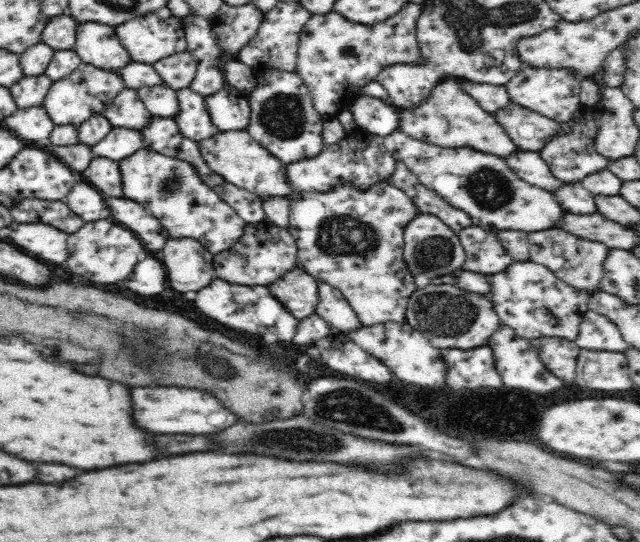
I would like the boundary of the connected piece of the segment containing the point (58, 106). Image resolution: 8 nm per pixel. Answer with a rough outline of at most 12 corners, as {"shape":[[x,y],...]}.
{"shape":[[82,61],[52,83],[42,106],[55,125],[79,127],[125,89]]}

